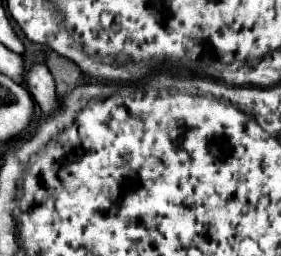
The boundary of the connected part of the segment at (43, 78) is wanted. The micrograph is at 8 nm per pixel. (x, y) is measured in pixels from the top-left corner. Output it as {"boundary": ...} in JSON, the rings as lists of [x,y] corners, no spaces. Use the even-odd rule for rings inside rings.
{"boundary":[[[34,65],[26,73],[26,85],[28,85],[28,91],[32,93],[32,97],[36,99],[36,103],[40,105],[42,113],[50,115],[60,107],[56,87],[54,87],[54,79],[52,79],[46,65]]]}

